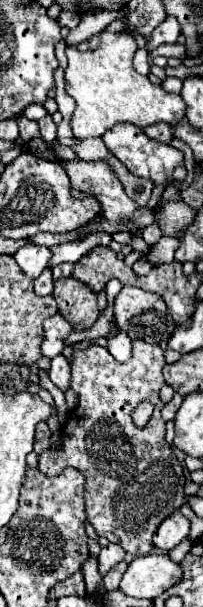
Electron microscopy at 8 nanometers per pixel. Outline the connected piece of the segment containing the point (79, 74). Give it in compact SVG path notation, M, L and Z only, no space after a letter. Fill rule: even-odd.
M102 31L100 45L94 51L82 53L74 45L66 47L66 93L76 101L76 109L70 119L74 137L102 137L116 123L132 123L144 129L158 121L174 125L184 119L186 105L182 97L168 93L162 89L162 85L154 85L148 77L138 75L132 67L134 53L136 39L128 31Z

